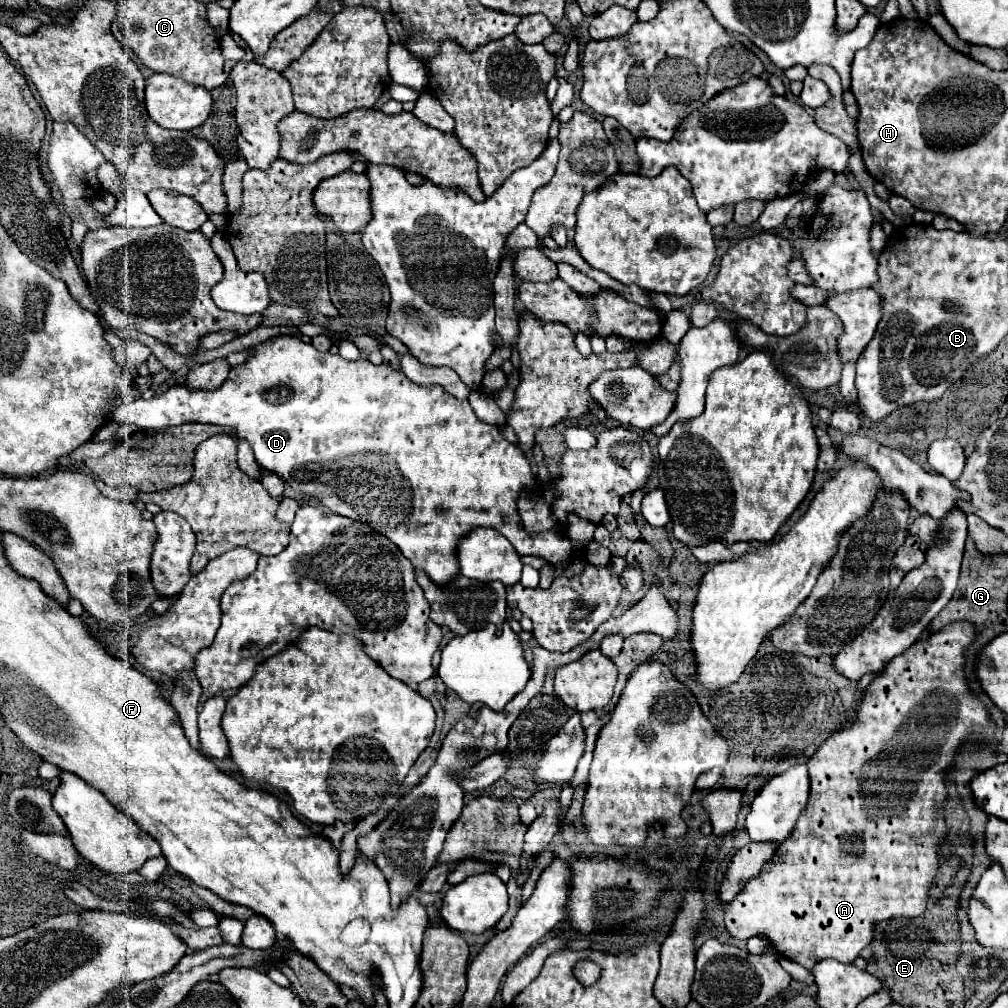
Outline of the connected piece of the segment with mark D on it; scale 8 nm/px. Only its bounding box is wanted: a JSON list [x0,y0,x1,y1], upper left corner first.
[112,335,572,587]

